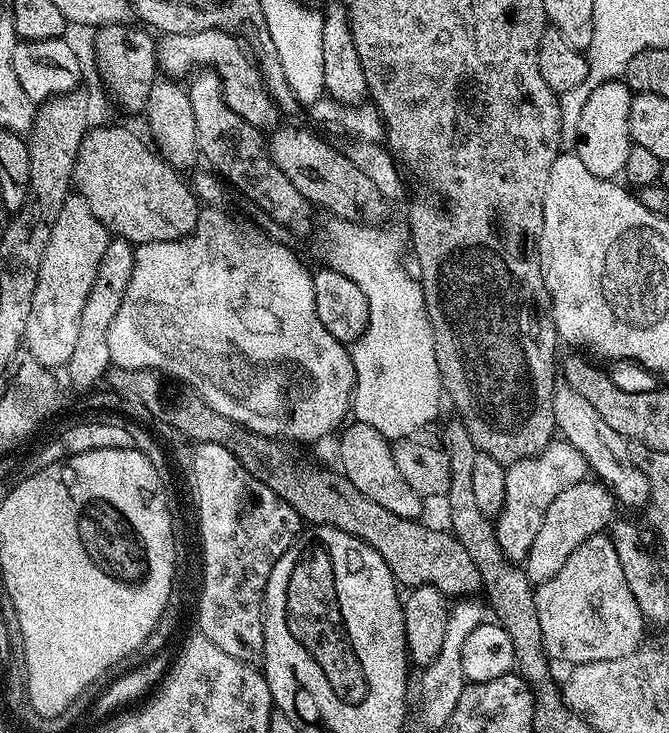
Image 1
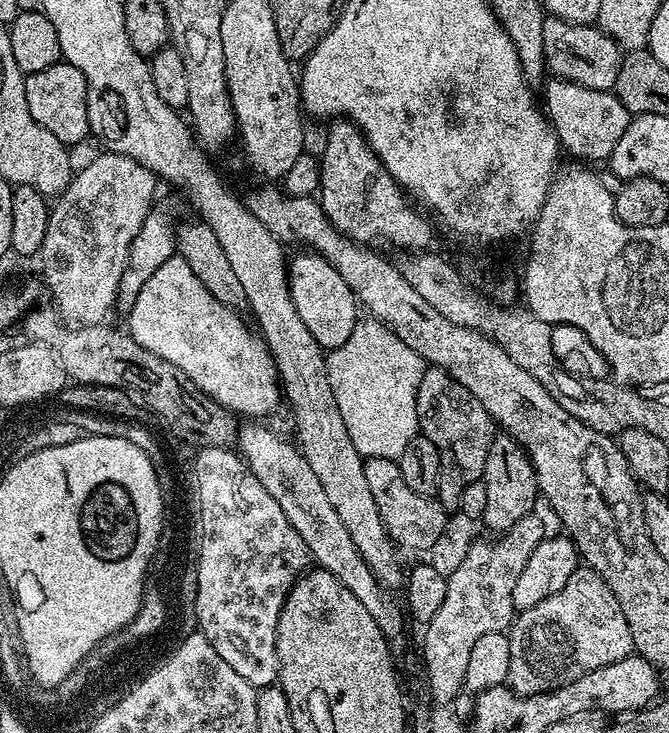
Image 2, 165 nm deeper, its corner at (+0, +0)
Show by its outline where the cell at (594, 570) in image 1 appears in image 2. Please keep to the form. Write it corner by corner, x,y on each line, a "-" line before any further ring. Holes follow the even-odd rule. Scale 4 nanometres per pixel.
577,570
570,574
566,586
538,602
538,606
523,609
513,619
507,633
510,642
510,670
507,687
520,696
536,696
539,692
551,692
563,684
573,684
579,676
602,666
610,666
622,658
633,655
630,626
612,599
612,591
604,584
603,578
591,570

